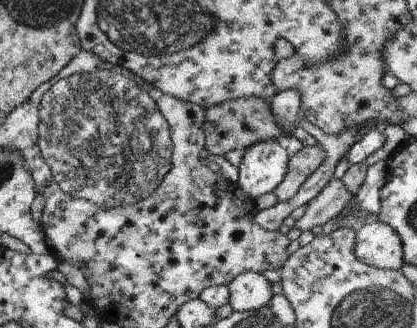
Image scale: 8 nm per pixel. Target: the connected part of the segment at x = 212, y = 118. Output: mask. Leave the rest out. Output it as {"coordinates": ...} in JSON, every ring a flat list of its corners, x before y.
{"coordinates":[[250,96,233,99,205,109,203,124,204,148,208,154,227,154,229,150,244,150,254,143,275,139,282,133,275,124,275,118,269,110,269,103,261,98]]}

